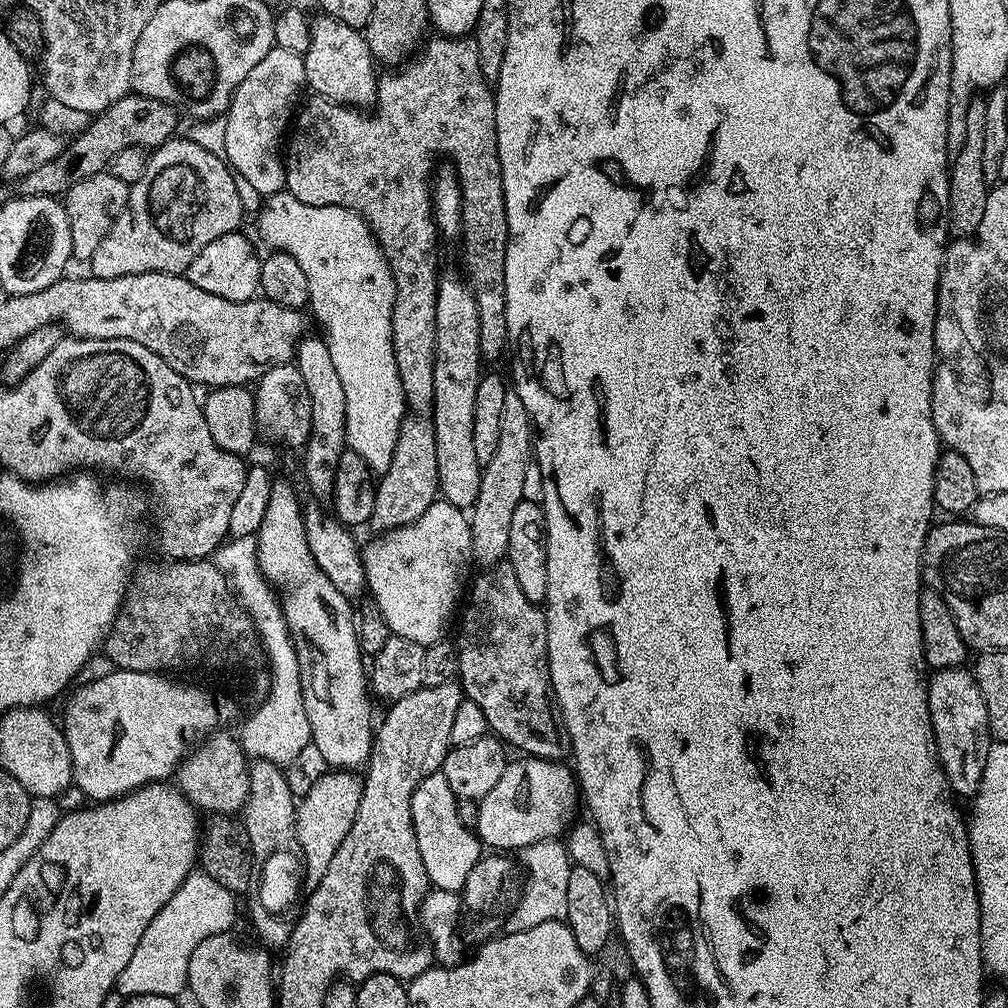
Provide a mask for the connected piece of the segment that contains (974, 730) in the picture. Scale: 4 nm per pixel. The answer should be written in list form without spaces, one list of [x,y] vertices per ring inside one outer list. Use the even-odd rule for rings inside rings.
[[[967,667],[942,668],[931,673],[927,681],[928,709],[936,739],[936,757],[948,779],[948,786],[957,797],[975,797],[980,791],[982,774],[990,747],[988,715],[982,690],[975,675]]]

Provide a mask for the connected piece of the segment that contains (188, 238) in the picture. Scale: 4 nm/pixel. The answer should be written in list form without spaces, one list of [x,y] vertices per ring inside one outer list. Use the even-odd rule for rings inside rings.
[[[173,138],[151,149],[146,174],[130,185],[128,204],[118,214],[110,234],[94,250],[90,267],[95,279],[109,280],[147,272],[187,273],[194,258],[214,238],[222,238],[222,234],[241,227],[244,220],[241,185],[231,167],[224,158],[216,157],[189,138],[180,139]]]

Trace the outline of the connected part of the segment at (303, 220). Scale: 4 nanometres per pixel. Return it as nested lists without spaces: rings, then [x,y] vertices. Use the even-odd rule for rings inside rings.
[[[286,190],[275,192],[274,195],[267,197],[263,201],[264,204],[260,208],[260,213],[256,216],[256,228],[260,231],[260,236],[269,245],[269,249],[277,252],[285,252],[290,254],[290,258],[294,258],[298,262],[298,266],[302,266],[302,270],[306,273],[306,278],[310,282],[310,294],[308,295],[308,304],[312,312],[316,315],[318,323],[324,327],[323,335],[328,341],[328,349],[330,350],[330,359],[334,362],[334,366],[338,370],[338,378],[342,381],[342,391],[346,394],[346,444],[351,451],[360,455],[364,463],[368,465],[373,473],[383,474],[387,471],[392,462],[394,448],[398,442],[400,434],[400,424],[403,423],[406,415],[406,401],[404,398],[404,390],[400,381],[400,374],[396,359],[394,358],[394,346],[392,345],[392,311],[394,310],[394,298],[396,297],[396,283],[392,277],[390,266],[386,262],[384,252],[380,248],[380,244],[376,241],[376,236],[372,232],[372,227],[364,221],[356,212],[351,212],[348,208],[342,207],[340,204],[331,204],[330,206],[310,206],[304,204],[298,198],[294,198]]]

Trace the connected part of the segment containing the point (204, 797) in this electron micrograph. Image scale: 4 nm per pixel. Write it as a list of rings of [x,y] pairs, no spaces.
[[[222,732],[212,737],[201,752],[194,753],[180,766],[178,788],[184,793],[185,800],[201,813],[231,817],[239,813],[248,800],[251,784],[249,769],[250,760],[245,756],[239,739]]]

